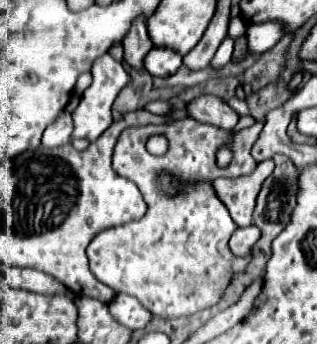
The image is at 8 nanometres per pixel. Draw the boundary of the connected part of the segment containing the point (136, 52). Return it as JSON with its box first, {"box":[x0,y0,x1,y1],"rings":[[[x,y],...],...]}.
{"box":[123,18,153,70],"rings":[[[143,18],[133,22],[133,28],[127,34],[127,38],[123,42],[123,48],[125,48],[125,62],[131,68],[143,70],[143,60],[145,60],[147,52],[153,48],[153,42],[149,40],[149,34],[147,34]]]}

